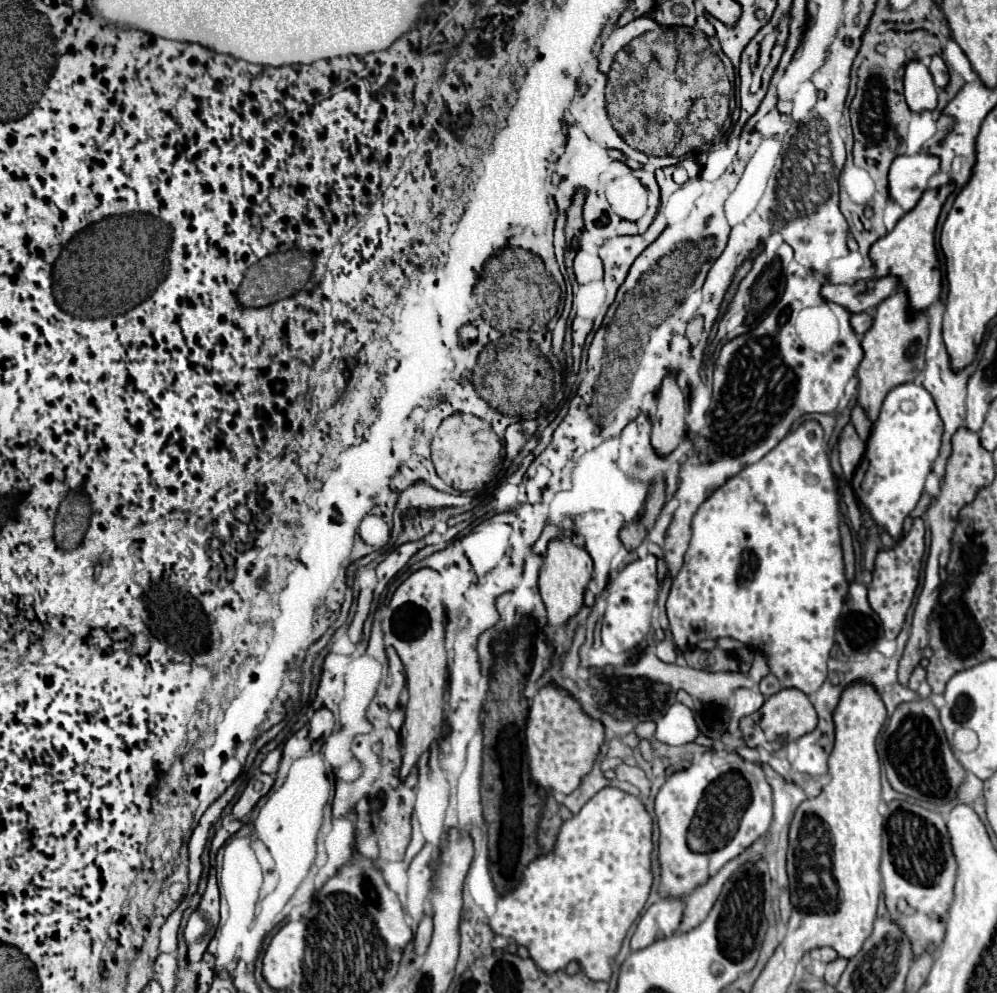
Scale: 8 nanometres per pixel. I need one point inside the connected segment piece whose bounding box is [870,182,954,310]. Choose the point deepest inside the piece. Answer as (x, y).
(909, 252)

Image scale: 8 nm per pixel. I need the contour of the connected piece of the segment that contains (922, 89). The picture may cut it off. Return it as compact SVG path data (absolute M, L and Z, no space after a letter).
M914 60L906 66L906 76L904 76L904 94L906 94L906 104L910 112L922 114L926 110L936 110L938 104L938 90L932 82L932 76L928 68Z

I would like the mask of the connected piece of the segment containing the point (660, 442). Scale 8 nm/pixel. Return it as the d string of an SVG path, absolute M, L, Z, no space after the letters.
M666 376L658 392L658 412L652 426L652 448L658 456L668 456L684 438L684 396L674 376Z

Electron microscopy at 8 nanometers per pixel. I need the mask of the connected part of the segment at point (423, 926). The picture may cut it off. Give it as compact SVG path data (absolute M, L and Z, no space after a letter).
M424 916L414 936L414 952L418 956L422 956L428 950L430 938L432 938L432 916Z

